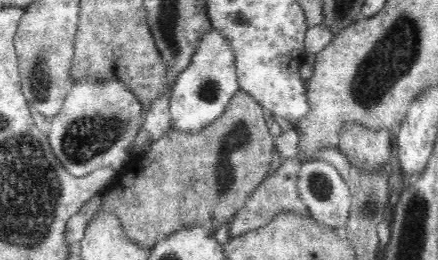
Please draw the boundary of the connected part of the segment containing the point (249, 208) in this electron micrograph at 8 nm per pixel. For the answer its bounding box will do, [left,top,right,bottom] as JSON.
[229,158,309,237]

